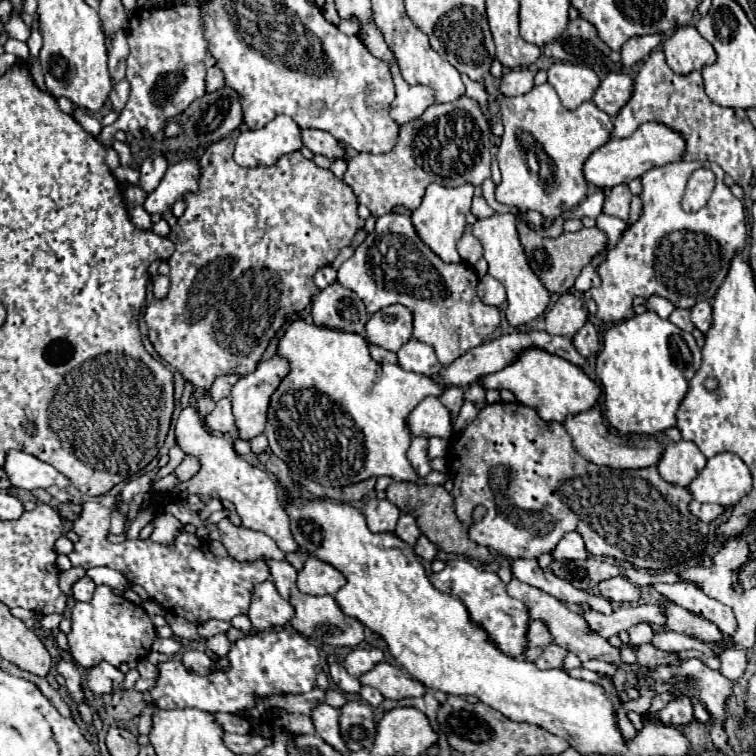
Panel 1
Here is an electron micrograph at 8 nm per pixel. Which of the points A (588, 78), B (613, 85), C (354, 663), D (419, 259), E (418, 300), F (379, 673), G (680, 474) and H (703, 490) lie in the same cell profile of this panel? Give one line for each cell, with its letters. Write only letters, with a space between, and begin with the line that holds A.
A
B
C
D E
F
G
H

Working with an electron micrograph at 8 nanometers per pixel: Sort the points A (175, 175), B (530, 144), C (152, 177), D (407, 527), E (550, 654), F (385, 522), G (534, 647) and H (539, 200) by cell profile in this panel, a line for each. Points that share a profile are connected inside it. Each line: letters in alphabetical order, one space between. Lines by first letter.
A
B H
C
D
E
F
G

